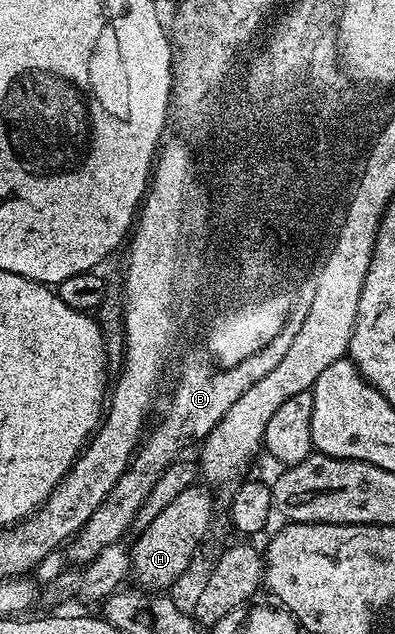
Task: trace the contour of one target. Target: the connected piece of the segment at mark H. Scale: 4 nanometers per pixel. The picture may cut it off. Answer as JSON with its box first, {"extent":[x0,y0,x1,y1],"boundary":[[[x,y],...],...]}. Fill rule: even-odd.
{"extent":[131,484,212,592],"boundary":[[[193,484],[179,493],[177,497],[153,521],[145,531],[135,539],[136,546],[131,547],[132,552],[132,573],[133,579],[137,578],[141,587],[152,592],[164,592],[172,586],[188,570],[188,565],[192,562],[192,557],[196,554],[196,549],[200,546],[200,541],[208,534],[208,529],[212,526],[212,494],[207,490],[207,485]]]}

